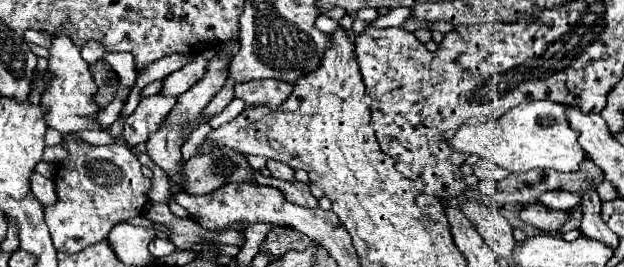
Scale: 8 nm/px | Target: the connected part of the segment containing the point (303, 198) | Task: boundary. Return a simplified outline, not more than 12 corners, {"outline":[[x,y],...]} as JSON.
{"outline":[[254,170],[260,185],[279,188],[293,204],[319,208],[307,182],[265,177]]}

